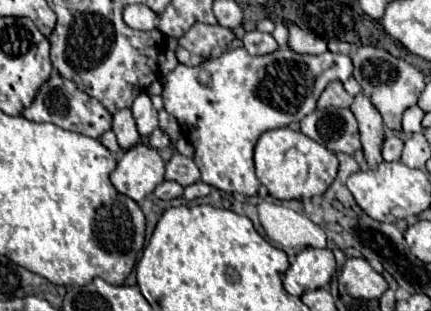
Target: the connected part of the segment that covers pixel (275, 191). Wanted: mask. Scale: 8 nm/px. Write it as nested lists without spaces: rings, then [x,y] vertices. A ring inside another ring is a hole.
[[[274,128],[258,138],[254,146],[254,166],[258,180],[268,188],[270,196],[278,200],[320,196],[326,192],[338,172],[338,160],[334,152],[290,128]]]

